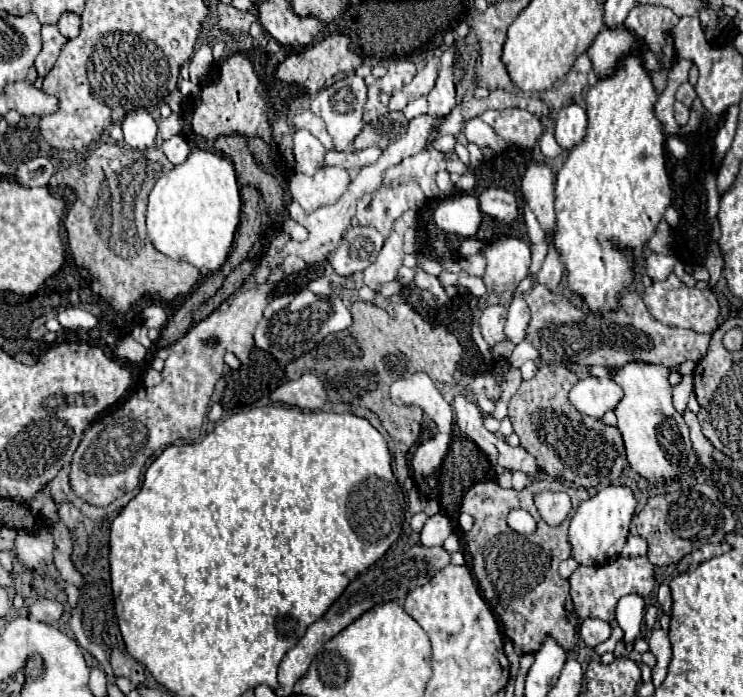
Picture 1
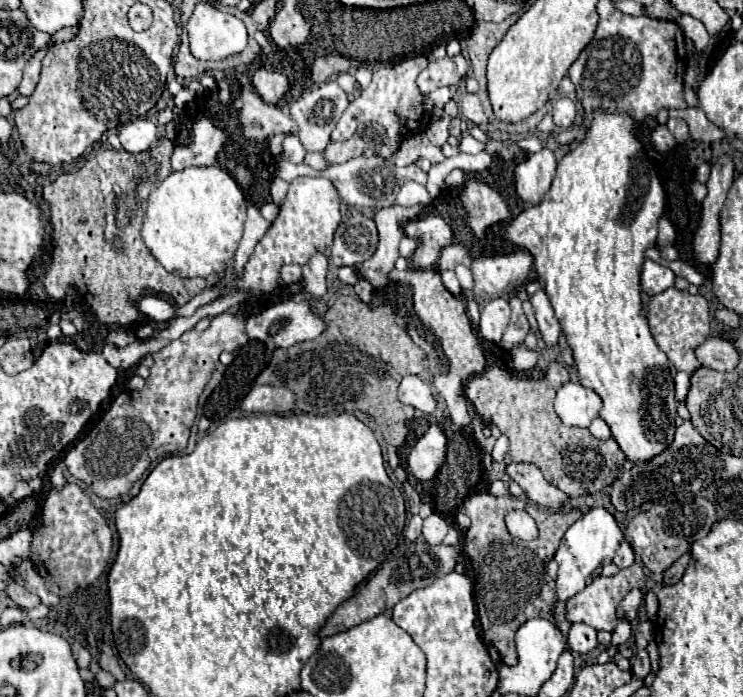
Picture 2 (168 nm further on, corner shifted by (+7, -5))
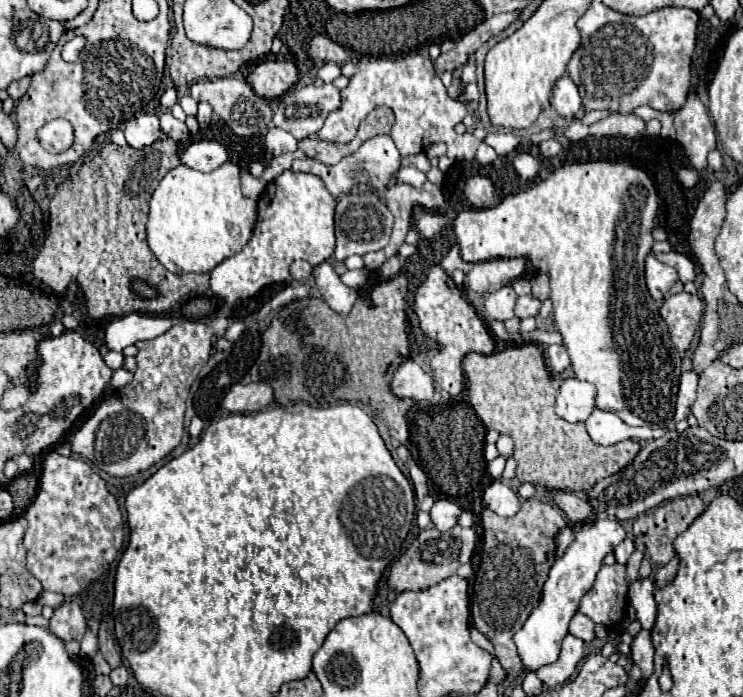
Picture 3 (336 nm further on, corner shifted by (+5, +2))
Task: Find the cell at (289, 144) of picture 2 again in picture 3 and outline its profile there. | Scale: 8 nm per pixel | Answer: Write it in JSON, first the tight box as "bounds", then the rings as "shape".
{"bounds":[264,127,298,155],"shape":[[[278,127],[268,129],[268,133],[264,137],[264,145],[272,155],[282,155],[282,153],[298,149],[298,141],[288,131],[278,129]]]}

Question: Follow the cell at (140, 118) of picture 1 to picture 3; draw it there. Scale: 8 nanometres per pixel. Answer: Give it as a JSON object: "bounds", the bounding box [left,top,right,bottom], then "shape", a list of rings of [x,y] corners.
{"bounds":[124,113,162,149],"shape":[[[146,113],[134,115],[132,119],[124,123],[124,135],[126,135],[128,145],[134,149],[152,145],[162,135],[158,115],[146,115]]]}

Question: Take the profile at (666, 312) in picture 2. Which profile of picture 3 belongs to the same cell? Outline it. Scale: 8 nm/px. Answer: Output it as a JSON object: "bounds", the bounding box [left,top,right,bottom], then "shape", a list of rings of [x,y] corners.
{"bounds":[660,291,705,345],"shape":[[[685,291],[670,295],[660,307],[662,319],[668,323],[670,339],[676,345],[688,345],[698,337],[705,304],[697,294]]]}

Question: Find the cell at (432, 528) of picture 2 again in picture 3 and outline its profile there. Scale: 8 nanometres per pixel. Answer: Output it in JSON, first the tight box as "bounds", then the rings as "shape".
{"bounds":[430,499,462,531],"shape":[[[438,499],[430,511],[430,517],[432,517],[432,523],[438,531],[448,531],[456,525],[460,513],[462,513],[462,507],[456,501]]]}

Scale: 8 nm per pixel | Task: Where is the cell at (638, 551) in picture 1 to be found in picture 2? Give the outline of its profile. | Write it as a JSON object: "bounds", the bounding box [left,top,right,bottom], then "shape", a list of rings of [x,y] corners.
{"bounds":[614,540,636,568],"shape":[[[622,540],[622,542],[620,542],[620,548],[616,550],[614,564],[616,564],[618,568],[628,568],[628,566],[634,564],[634,560],[636,560],[636,556],[634,556],[632,546],[630,546],[626,540]]]}

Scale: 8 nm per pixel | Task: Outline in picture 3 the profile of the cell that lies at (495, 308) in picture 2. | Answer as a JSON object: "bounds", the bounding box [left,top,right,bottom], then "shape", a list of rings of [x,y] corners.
{"bounds":[486,285,516,321],"shape":[[[506,285],[486,297],[486,315],[496,319],[496,321],[508,321],[514,317],[514,303],[516,303],[516,293],[512,285]]]}

